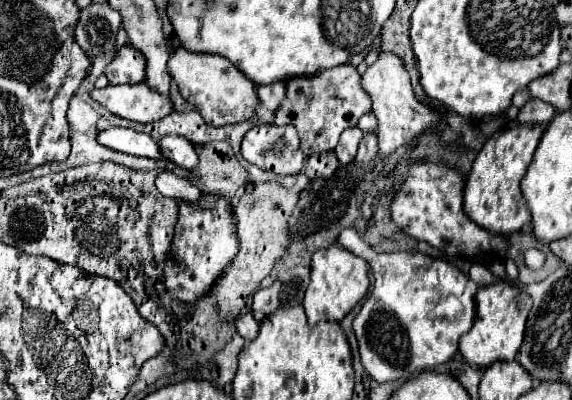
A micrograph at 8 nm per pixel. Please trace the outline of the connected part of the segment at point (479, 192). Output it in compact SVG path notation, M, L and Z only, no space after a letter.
M519 124L519 126L513 126L511 130L493 134L477 154L473 168L467 176L463 206L467 216L473 222L477 222L481 228L507 236L531 222L531 212L521 194L521 180L535 154L541 134L543 134L543 128L537 124L533 126Z

